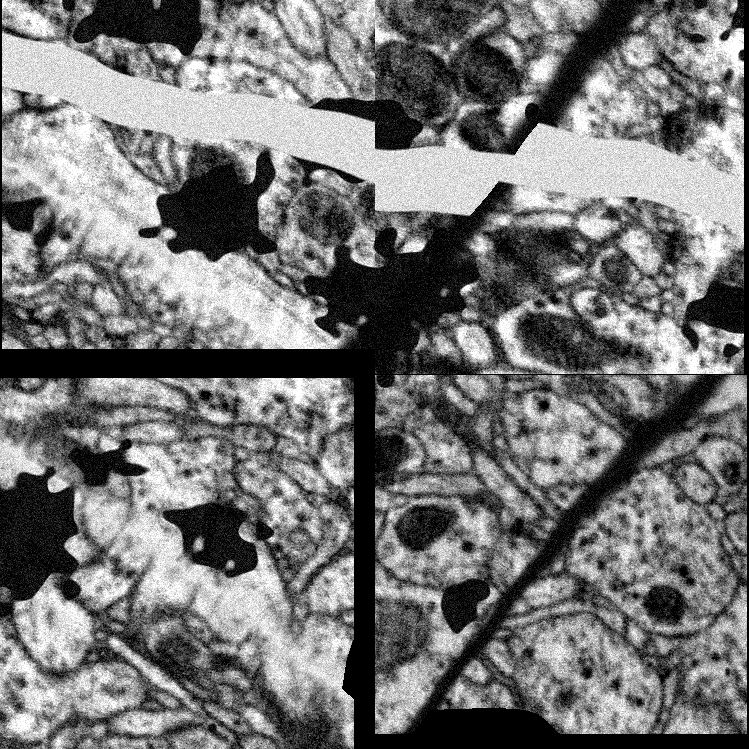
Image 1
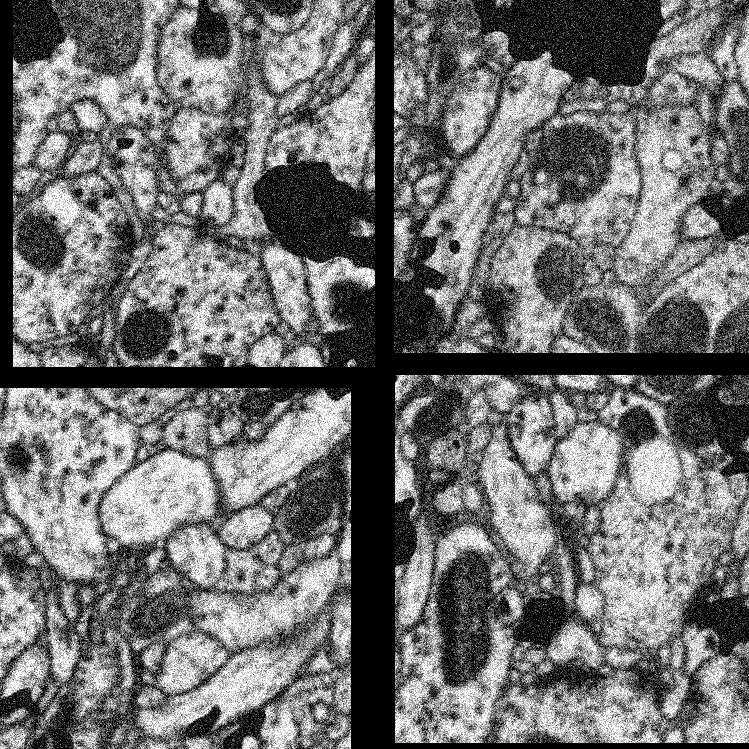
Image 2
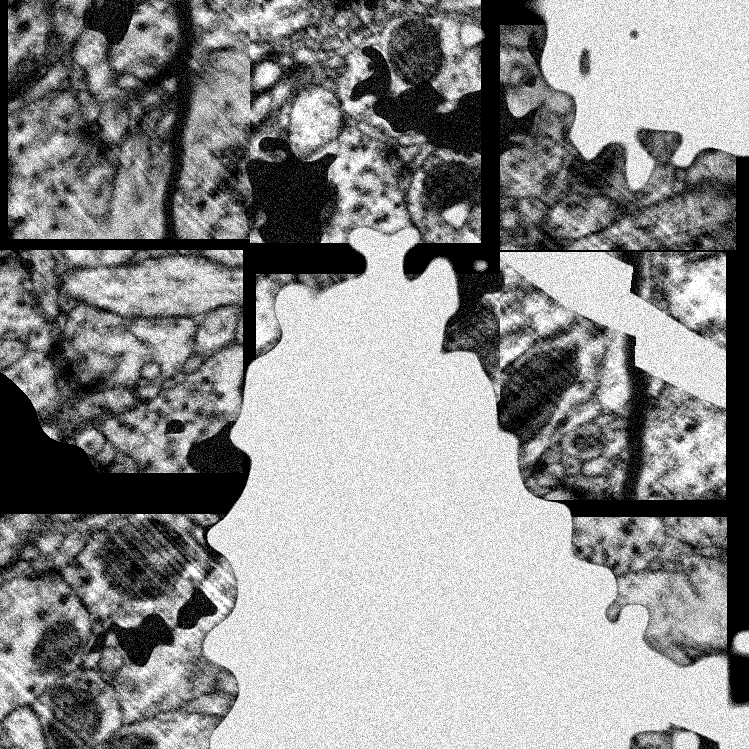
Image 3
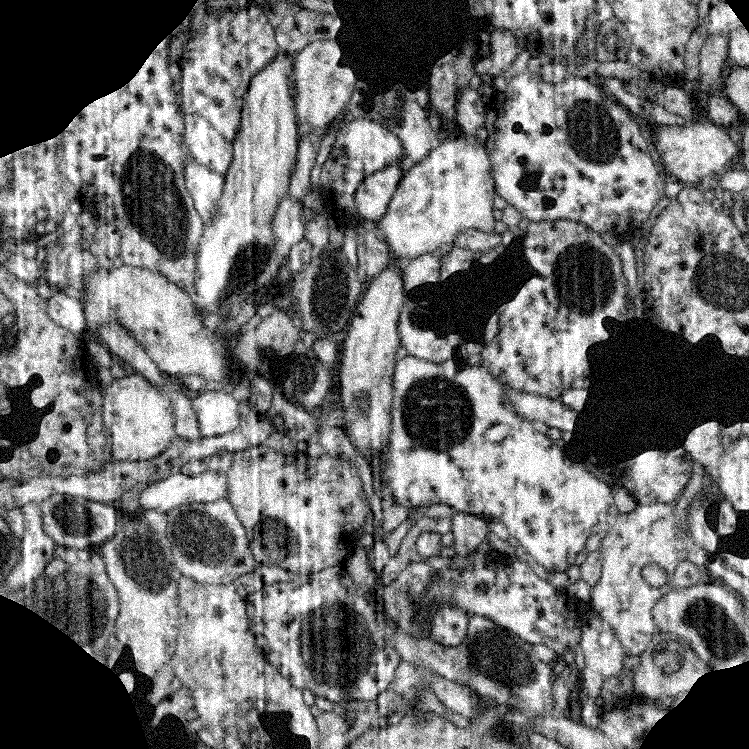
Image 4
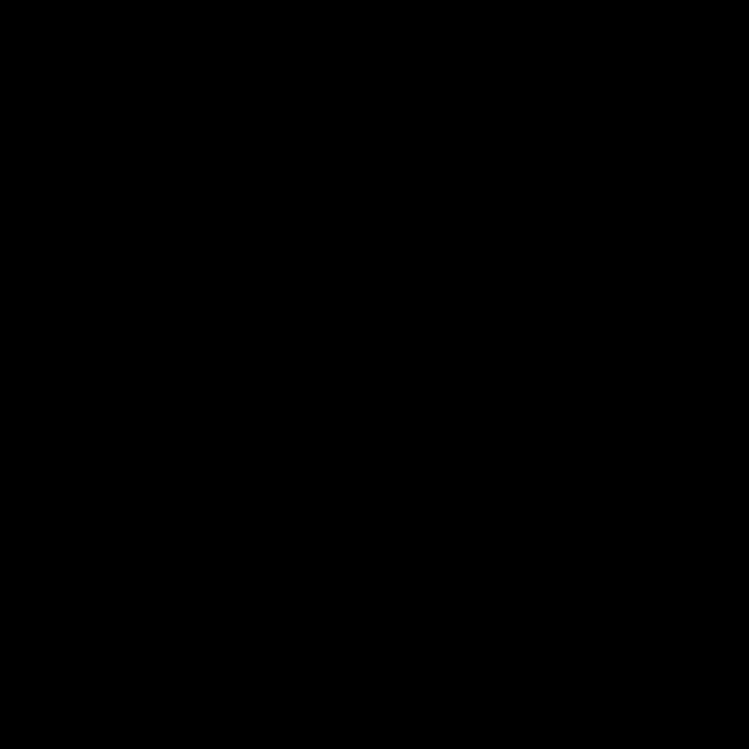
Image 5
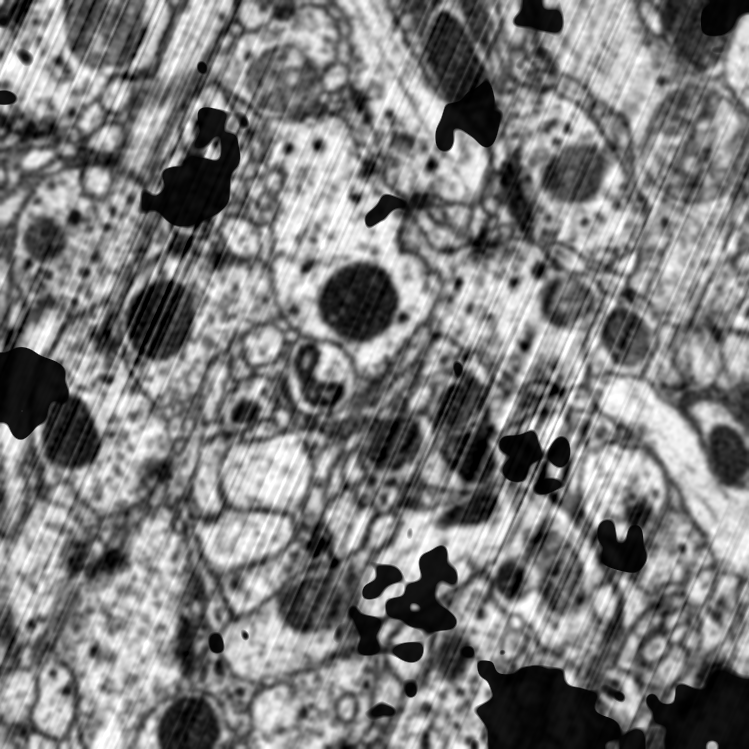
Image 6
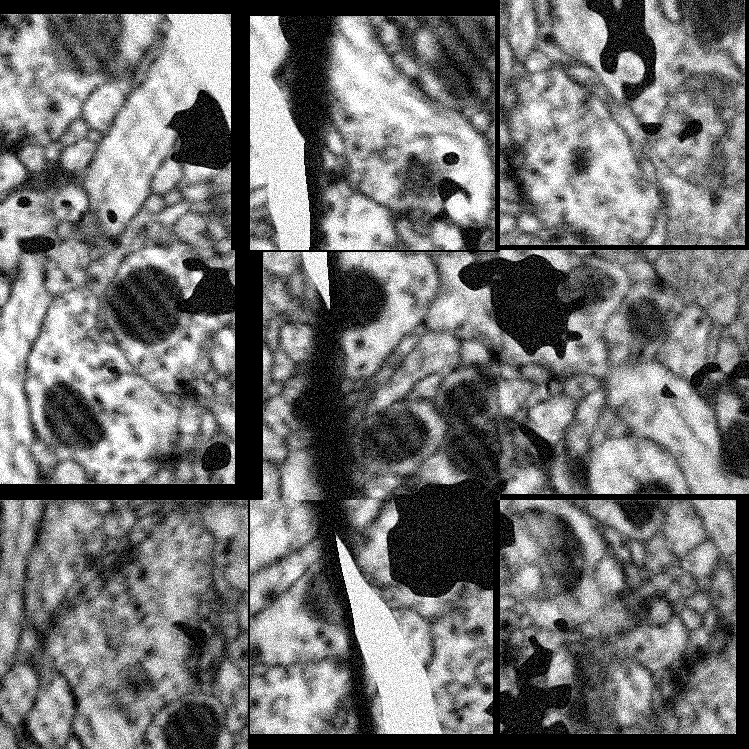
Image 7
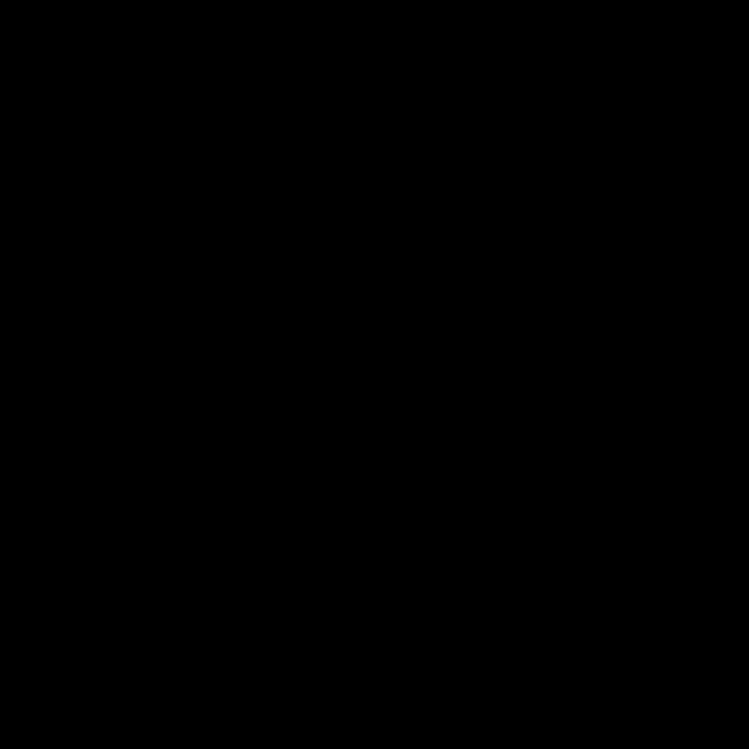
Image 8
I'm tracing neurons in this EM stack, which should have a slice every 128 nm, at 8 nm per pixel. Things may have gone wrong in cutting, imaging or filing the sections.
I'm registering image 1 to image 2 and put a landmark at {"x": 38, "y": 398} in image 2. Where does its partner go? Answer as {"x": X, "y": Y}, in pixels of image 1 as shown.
{"x": 700, "y": 679}

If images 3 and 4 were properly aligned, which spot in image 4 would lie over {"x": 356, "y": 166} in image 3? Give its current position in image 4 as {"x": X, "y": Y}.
{"x": 626, "y": 181}

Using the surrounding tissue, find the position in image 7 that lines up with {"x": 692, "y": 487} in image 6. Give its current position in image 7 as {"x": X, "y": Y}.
{"x": 697, "y": 476}

